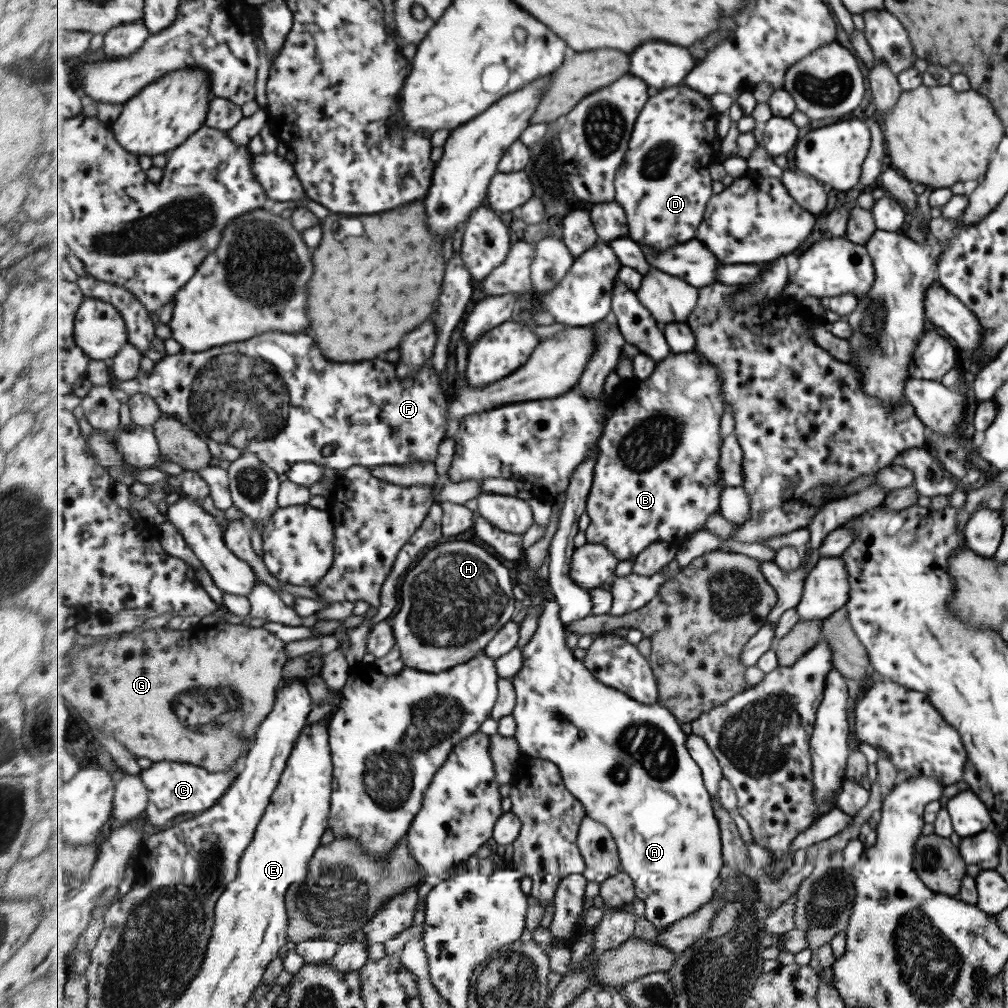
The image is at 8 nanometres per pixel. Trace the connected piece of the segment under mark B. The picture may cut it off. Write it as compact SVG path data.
M689 351L684 353L673 353L665 360L657 363L653 374L647 380L632 381L631 383L621 384L609 398L609 403L613 407L611 416L606 420L604 433L601 435L599 444L599 454L594 470L594 481L588 498L586 508L590 517L590 523L585 530L589 543L604 544L617 556L620 561L634 561L653 543L667 542L677 543L682 540L689 540L695 533L705 531L706 518L709 518L713 512L720 514L720 496L722 490L727 486L726 480L722 476L718 462L721 458L721 448L726 438L721 438L721 416L725 412L725 376L706 356L698 352Z

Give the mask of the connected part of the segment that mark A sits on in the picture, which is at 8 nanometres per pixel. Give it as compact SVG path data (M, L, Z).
M536 576L535 586L540 586L542 595L544 596L544 610L540 616L539 626L533 639L522 649L523 652L523 669L517 672L513 679L515 692L517 693L517 705L515 706L513 716L517 722L516 735L514 736L519 743L523 753L550 760L557 763L561 775L565 780L567 789L571 790L575 796L585 805L587 814L593 820L602 822L613 833L614 839L618 844L618 851L622 864L622 870L629 873L634 880L636 886L636 896L641 899L645 906L643 914L646 920L655 924L659 934L669 929L672 924L678 923L679 920L686 919L696 913L701 907L705 907L710 903L716 894L717 882L721 879L723 867L726 865L724 848L722 845L722 831L718 816L714 811L714 803L712 794L708 792L702 768L697 761L691 756L687 746L688 734L683 732L681 724L677 717L671 713L671 710L665 706L656 703L655 705L643 704L634 697L621 692L621 690L612 688L602 681L599 681L593 673L587 669L586 662L575 658L573 651L567 646L567 630L566 625L562 621L561 607L556 599L553 589L550 587L548 579L543 580Z

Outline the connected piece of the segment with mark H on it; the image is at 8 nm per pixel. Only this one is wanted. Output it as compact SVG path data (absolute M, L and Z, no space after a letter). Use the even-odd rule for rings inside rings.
M449 541L447 543L437 544L434 548L429 549L423 558L404 576L400 584L400 609L391 620L392 629L396 639L402 661L406 667L415 668L422 672L446 672L459 664L466 664L479 656L486 650L491 640L495 639L495 635L511 621L515 614L515 596L513 596L513 580L511 580L511 569L507 568L503 563L503 559L499 556L489 554L487 550L481 548L471 541Z

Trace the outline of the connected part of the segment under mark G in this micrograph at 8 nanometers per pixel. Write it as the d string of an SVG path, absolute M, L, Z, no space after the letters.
M221 622L213 627L206 628L198 624L192 628L187 630L179 629L174 630L169 627L157 627L154 629L147 629L145 632L130 632L123 633L119 635L112 635L110 638L99 638L97 642L91 646L83 646L80 644L79 638L74 635L71 638L69 643L69 647L67 649L68 654L70 655L71 668L73 668L73 673L71 673L71 678L68 678L65 682L65 686L63 688L64 691L64 703L70 705L74 712L78 715L79 718L83 719L91 728L93 728L92 732L95 729L101 729L105 731L108 735L111 735L113 738L120 740L135 756L138 758L150 758L153 763L160 763L165 761L171 762L179 762L183 764L193 764L198 765L201 768L206 768L209 772L229 772L232 768L236 768L239 762L239 768L242 767L242 763L240 762L240 758L242 756L246 756L250 753L252 749L253 742L257 739L257 730L260 725L267 719L267 716L271 715L271 712L274 711L275 704L277 703L277 692L278 688L283 684L283 670L286 668L286 664L289 662L287 659L287 641L283 641L279 639L279 637L271 630L267 630L263 627L252 627L251 624L243 625L243 624L229 624Z

